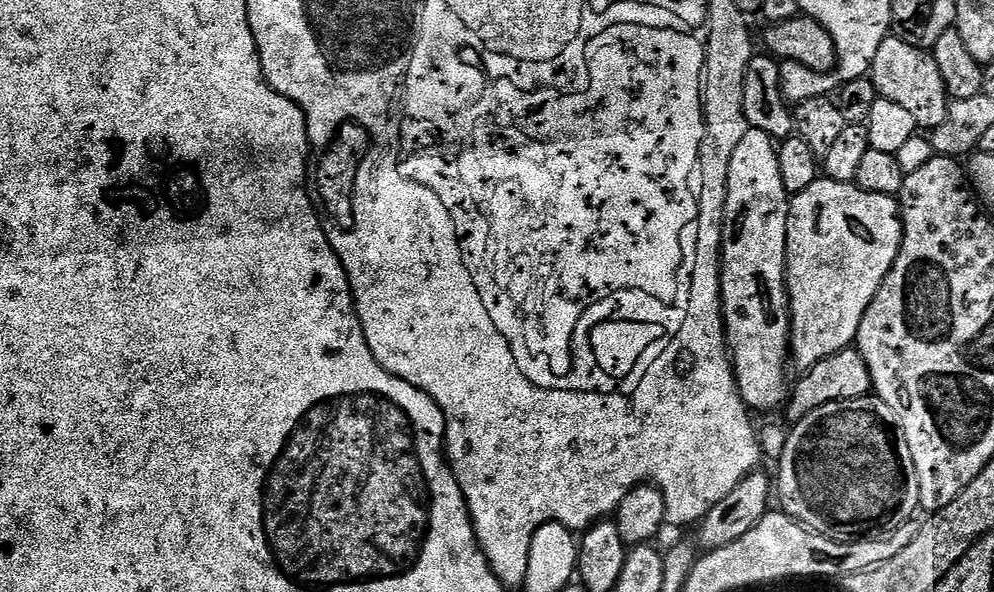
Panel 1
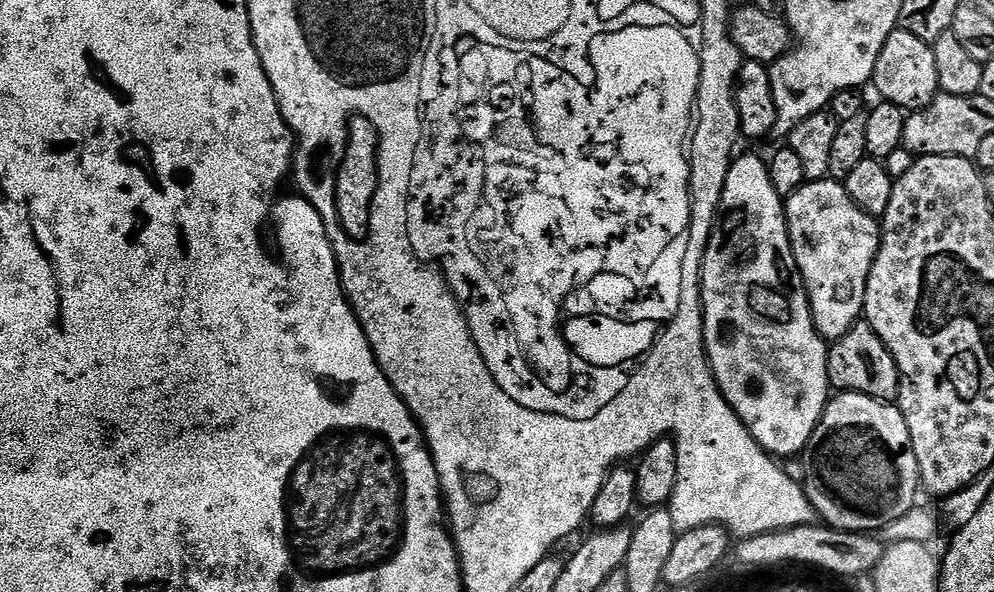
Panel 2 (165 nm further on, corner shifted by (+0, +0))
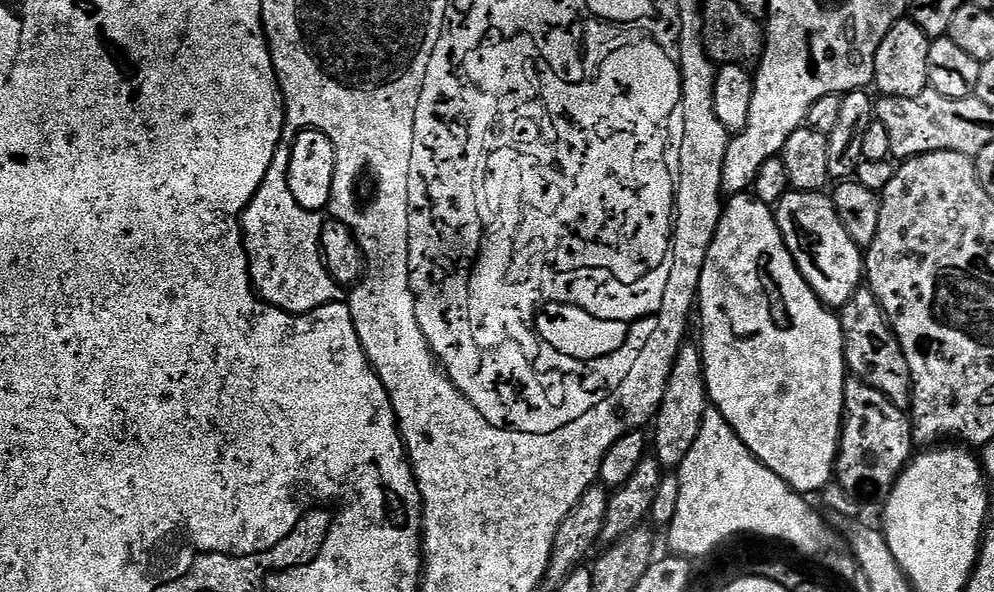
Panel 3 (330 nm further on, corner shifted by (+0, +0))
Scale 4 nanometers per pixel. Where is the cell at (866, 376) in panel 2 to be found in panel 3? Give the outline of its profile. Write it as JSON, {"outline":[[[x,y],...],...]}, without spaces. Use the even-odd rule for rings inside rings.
{"outline":[[[867,286],[857,288],[856,293],[839,309],[838,315],[844,331],[844,363],[847,371],[855,379],[866,382],[874,386],[874,390],[886,394],[886,398],[890,398],[890,402],[894,402],[899,408],[911,409],[910,362],[906,362],[906,354],[872,289]]]}

